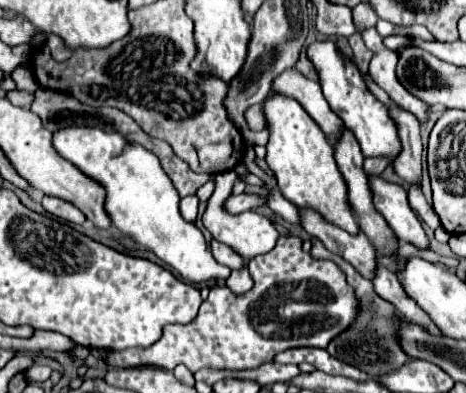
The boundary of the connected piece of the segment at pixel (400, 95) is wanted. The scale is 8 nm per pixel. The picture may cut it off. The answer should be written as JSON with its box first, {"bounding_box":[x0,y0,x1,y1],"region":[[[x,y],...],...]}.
{"bounding_box":[363,27,427,121],"region":[[[375,27],[363,31],[363,41],[365,45],[375,53],[371,59],[371,79],[387,91],[387,95],[403,109],[411,111],[419,121],[427,119],[427,103],[423,103],[421,99],[417,99],[415,95],[411,95],[409,91],[405,91],[405,87],[399,83],[397,75],[395,75],[395,67],[397,67],[397,53],[387,49],[383,45],[383,37],[375,31]]]}

